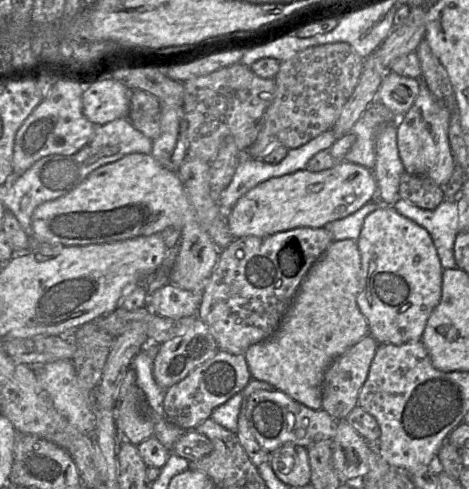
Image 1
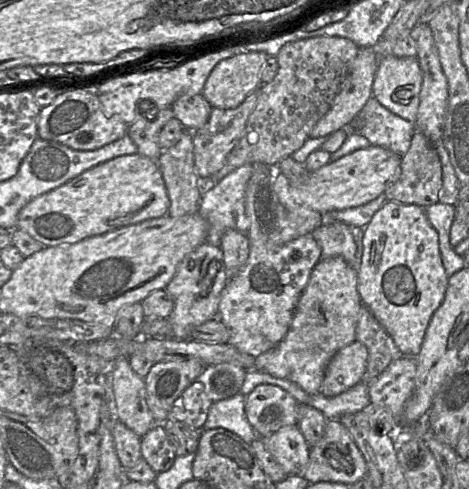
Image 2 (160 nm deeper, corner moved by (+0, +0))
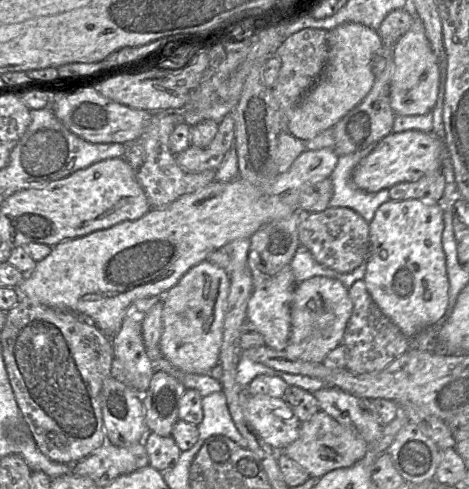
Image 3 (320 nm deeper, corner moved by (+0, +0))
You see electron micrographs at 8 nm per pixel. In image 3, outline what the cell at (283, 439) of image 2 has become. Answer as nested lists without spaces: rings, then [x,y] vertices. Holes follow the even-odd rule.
[[[245,392],[245,417],[264,442],[276,451],[298,438],[301,422],[283,398],[252,396]]]

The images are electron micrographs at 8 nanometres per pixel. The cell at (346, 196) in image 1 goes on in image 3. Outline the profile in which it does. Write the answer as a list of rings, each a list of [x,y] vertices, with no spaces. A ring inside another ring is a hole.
[[[432,131],[392,132],[380,140],[372,152],[355,167],[352,182],[361,190],[378,192],[381,189],[390,189],[398,183],[417,181],[441,167],[440,151],[443,145],[444,141]]]

